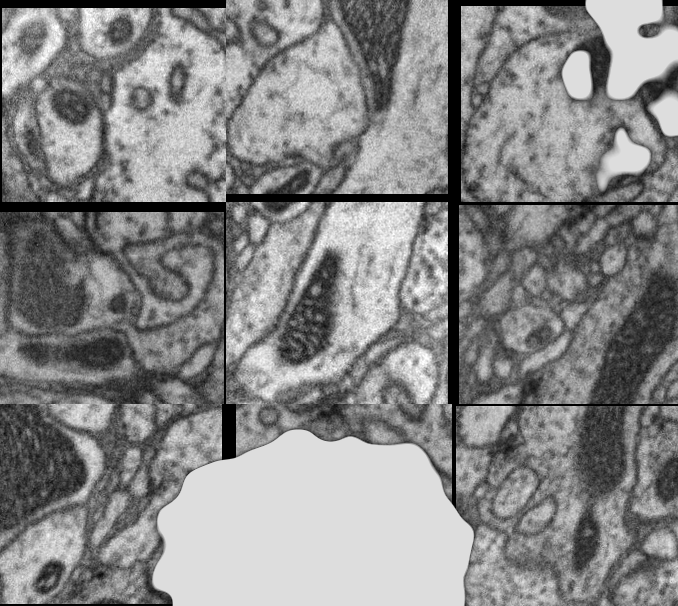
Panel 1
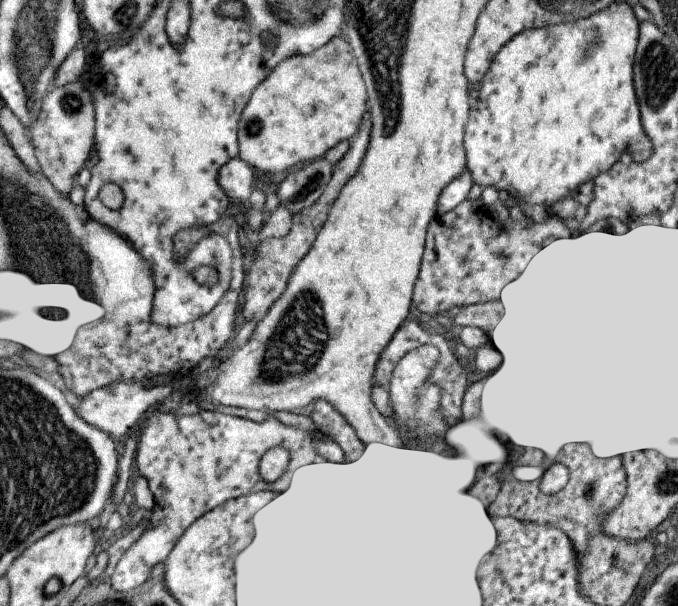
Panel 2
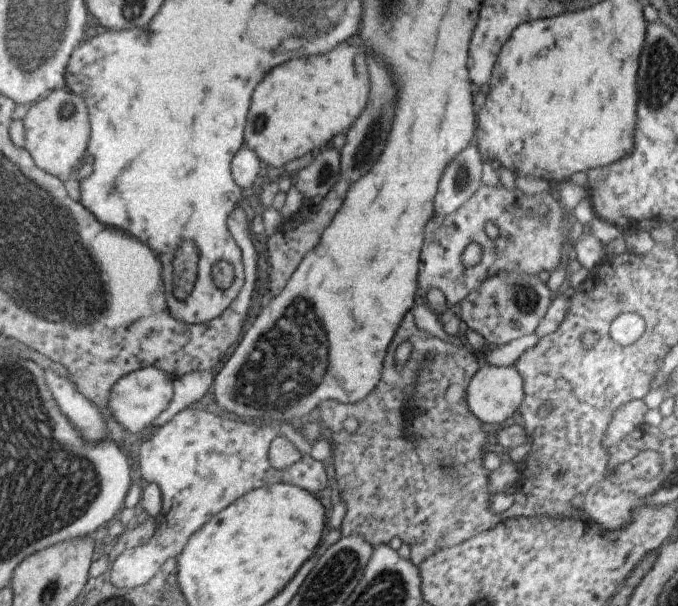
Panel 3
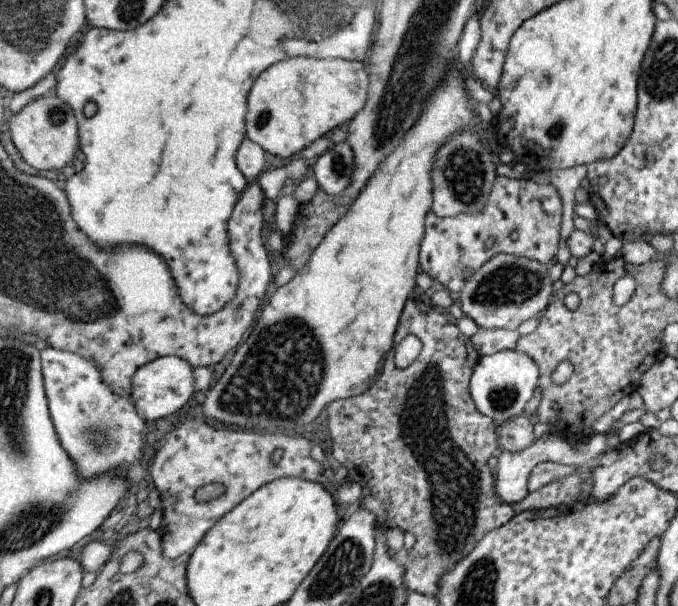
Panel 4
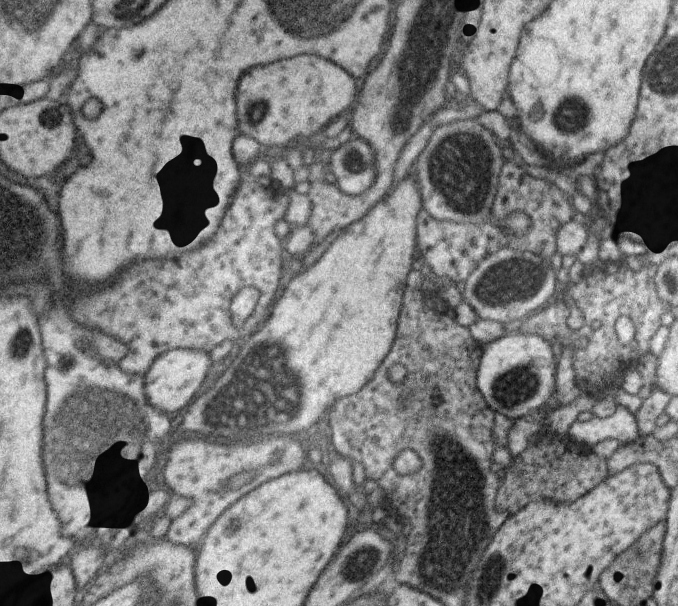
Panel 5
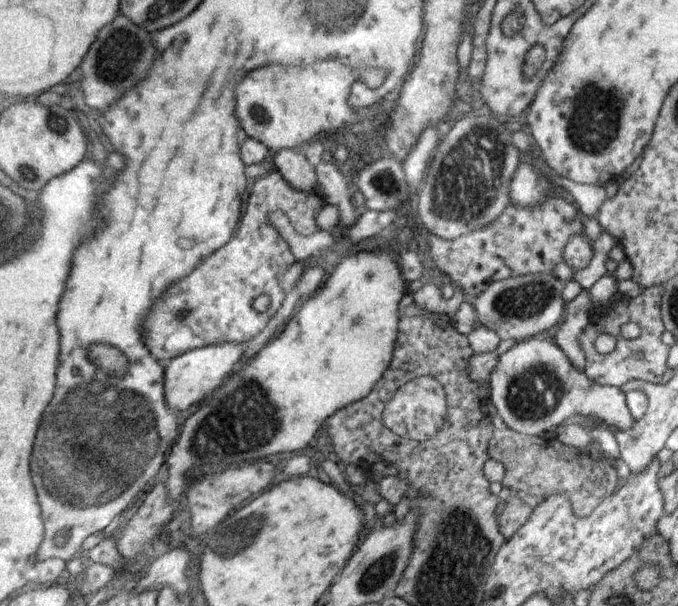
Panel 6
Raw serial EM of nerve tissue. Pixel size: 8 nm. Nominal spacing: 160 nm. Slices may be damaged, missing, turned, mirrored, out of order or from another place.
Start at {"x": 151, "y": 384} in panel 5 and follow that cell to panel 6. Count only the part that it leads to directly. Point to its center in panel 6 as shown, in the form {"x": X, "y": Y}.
{"x": 187, "y": 379}

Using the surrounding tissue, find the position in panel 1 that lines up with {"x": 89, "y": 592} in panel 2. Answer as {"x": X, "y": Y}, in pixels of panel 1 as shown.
{"x": 84, "y": 590}

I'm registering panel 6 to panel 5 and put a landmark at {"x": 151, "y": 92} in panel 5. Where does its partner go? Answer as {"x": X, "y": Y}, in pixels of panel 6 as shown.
{"x": 168, "y": 101}

